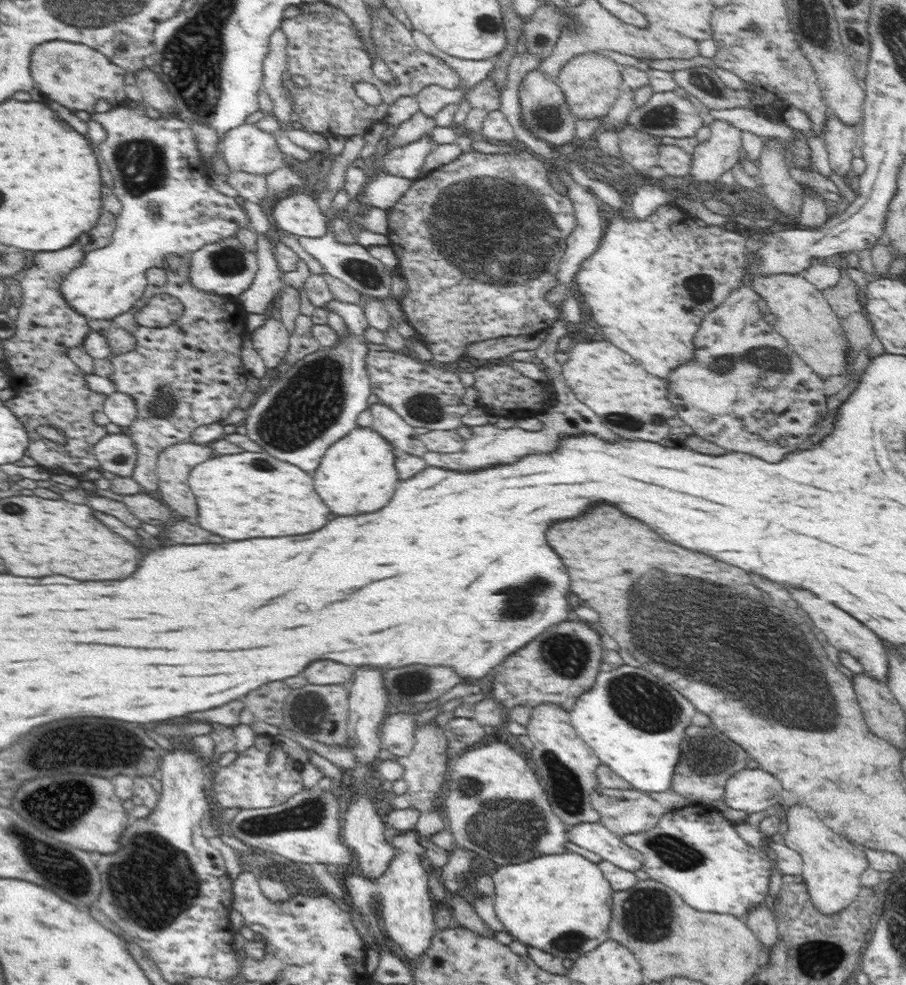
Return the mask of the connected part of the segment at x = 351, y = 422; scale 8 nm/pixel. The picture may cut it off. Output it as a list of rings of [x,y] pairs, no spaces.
[[[332,299],[323,308],[331,310],[346,321],[348,334],[340,337],[336,346],[313,352],[303,360],[298,360],[288,370],[284,370],[276,380],[264,384],[256,403],[246,410],[247,418],[243,422],[247,430],[246,435],[256,444],[260,444],[268,454],[272,454],[272,458],[276,456],[284,462],[296,464],[306,472],[316,470],[326,450],[357,427],[358,416],[368,409],[368,396],[372,394],[366,365],[366,356],[372,348],[368,348],[368,340],[365,339],[365,328],[370,326],[362,311],[362,304]]]

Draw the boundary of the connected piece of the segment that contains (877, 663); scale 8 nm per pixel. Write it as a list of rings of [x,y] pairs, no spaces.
[[[788,588],[787,590],[790,592],[790,596],[808,612],[808,616],[812,618],[812,622],[822,632],[826,632],[825,637],[831,646],[834,646],[839,651],[849,652],[854,656],[862,664],[864,676],[876,678],[876,681],[882,681],[884,684],[888,684],[888,655],[884,646],[882,646],[882,642],[880,642],[880,638],[872,630],[866,630],[852,616],[848,616],[844,610],[838,610],[838,606],[832,606],[832,602],[828,602],[828,600],[816,598],[816,594],[810,594],[808,590],[802,590],[802,588]]]

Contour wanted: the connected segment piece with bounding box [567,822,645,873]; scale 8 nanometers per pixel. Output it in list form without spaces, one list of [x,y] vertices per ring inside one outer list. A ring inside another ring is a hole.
[[[580,823],[568,827],[568,839],[575,845],[590,850],[604,861],[630,872],[644,866],[644,855],[628,847],[620,836],[605,828],[602,823]]]

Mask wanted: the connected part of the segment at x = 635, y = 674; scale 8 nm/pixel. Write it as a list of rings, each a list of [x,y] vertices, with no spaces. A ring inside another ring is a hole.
[[[625,663],[608,672],[601,670],[596,675],[595,685],[577,698],[569,715],[574,730],[592,748],[601,764],[609,766],[634,789],[645,793],[671,790],[672,777],[682,752],[680,742],[685,737],[686,726],[712,724],[704,713],[700,714],[700,711],[684,696],[680,696],[670,684],[666,684],[652,673],[642,672],[640,667]]]

